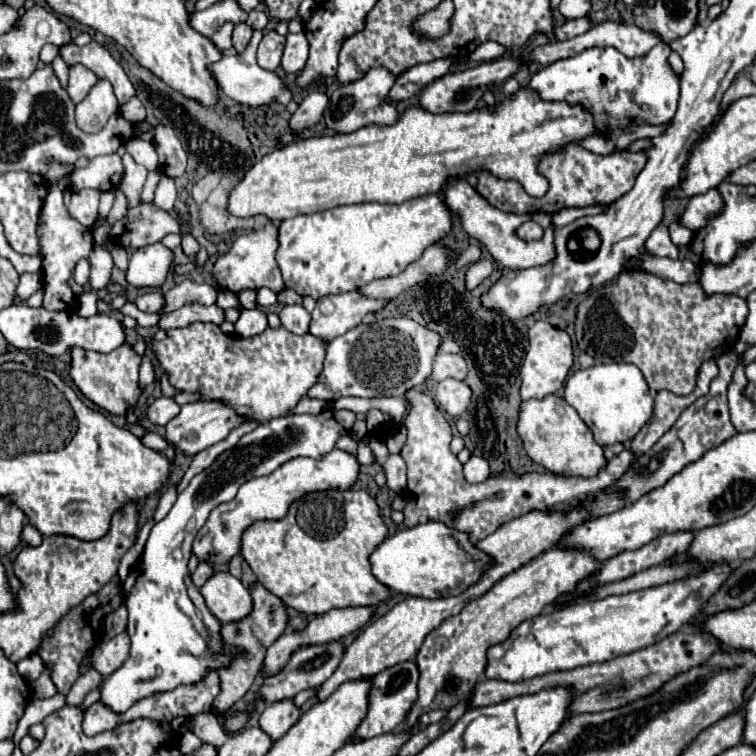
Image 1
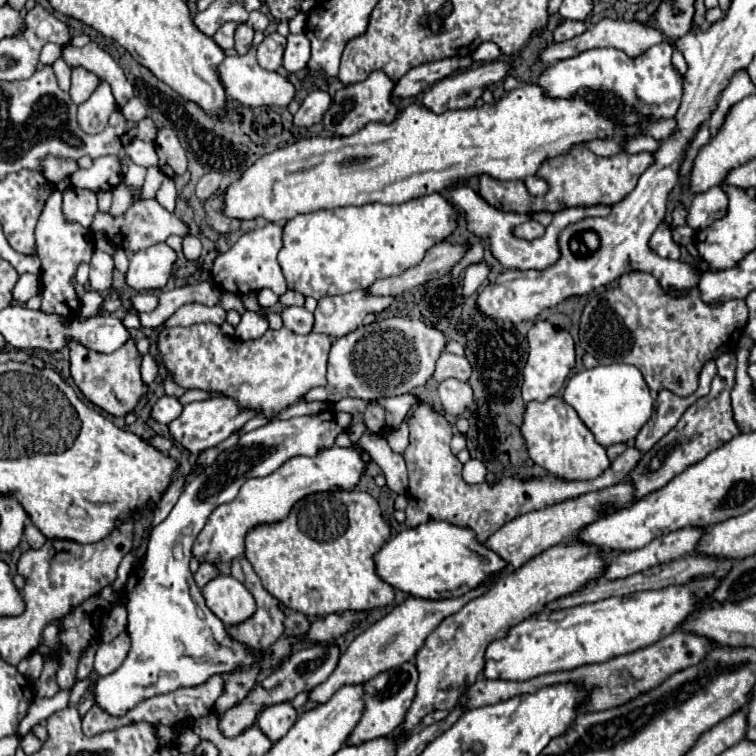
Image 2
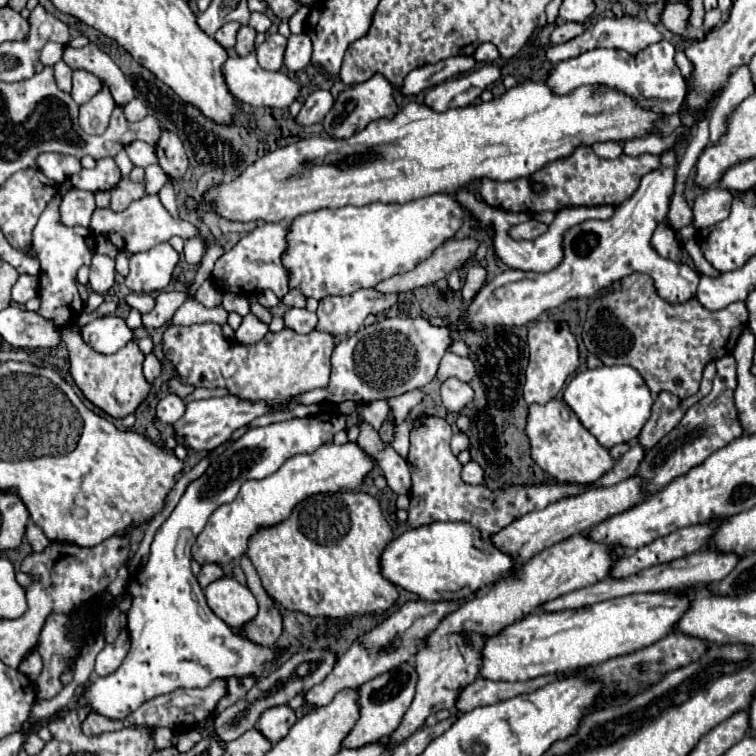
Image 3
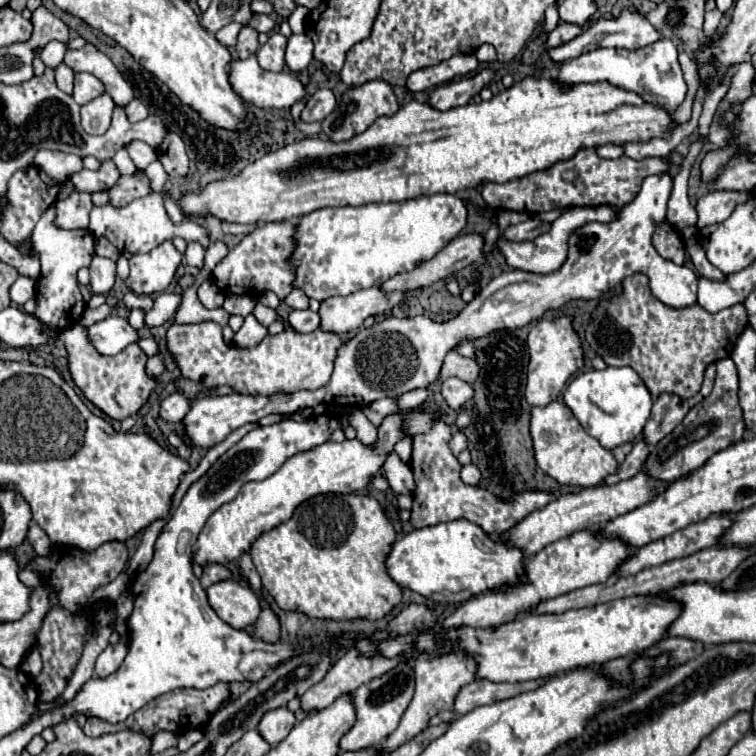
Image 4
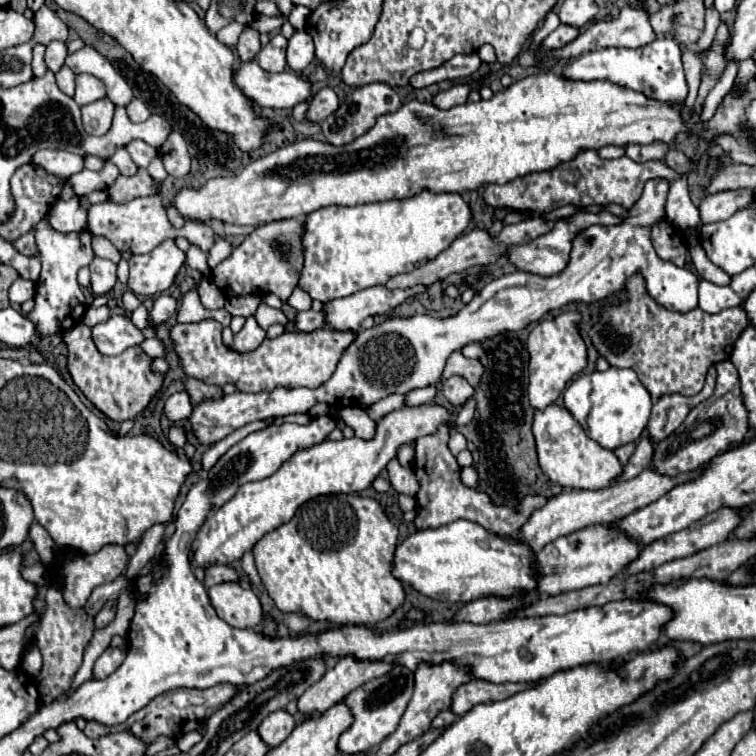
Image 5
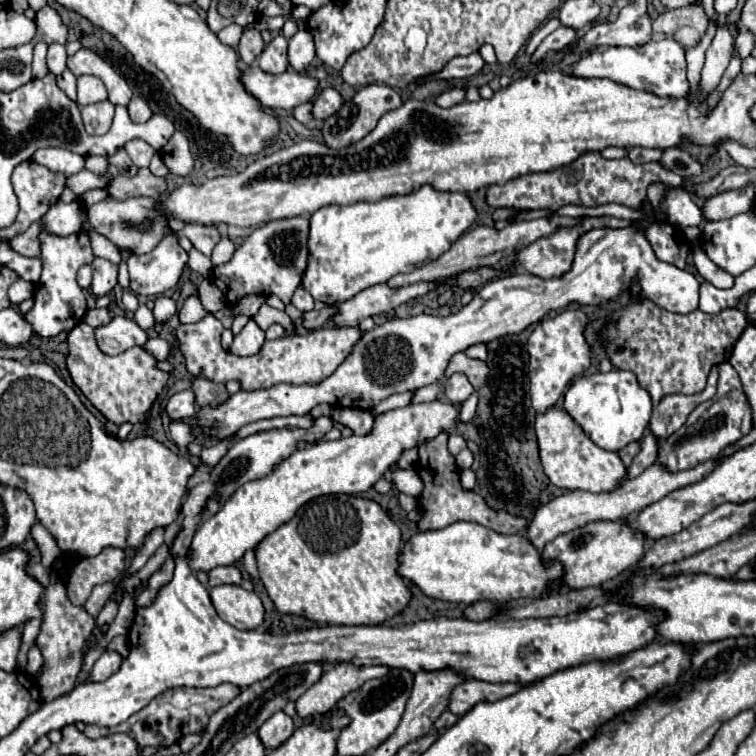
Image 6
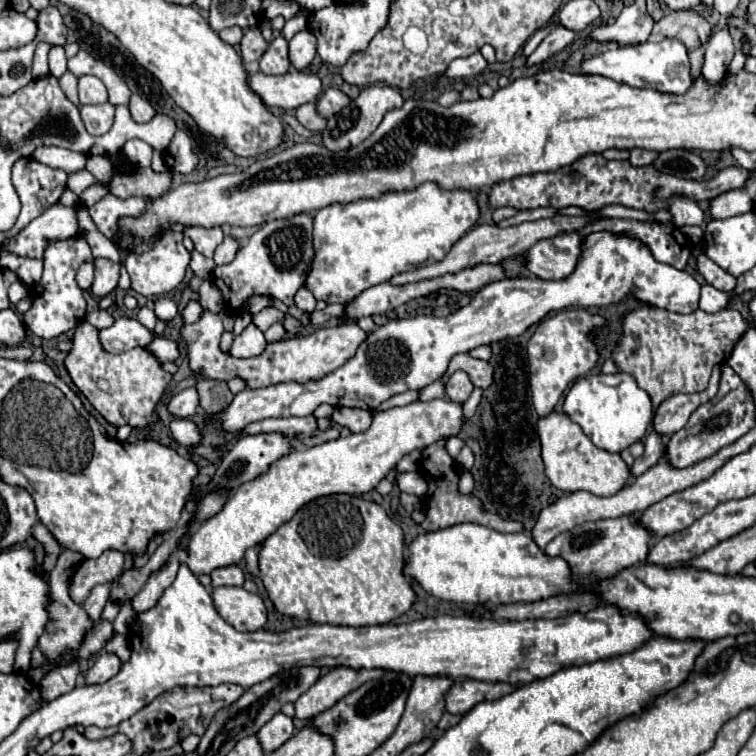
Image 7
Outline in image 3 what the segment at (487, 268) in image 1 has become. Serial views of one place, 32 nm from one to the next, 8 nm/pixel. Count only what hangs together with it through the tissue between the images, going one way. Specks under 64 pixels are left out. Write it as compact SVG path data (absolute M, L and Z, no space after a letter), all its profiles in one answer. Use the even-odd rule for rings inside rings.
M470 266L468 274L466 274L466 282L462 286L462 296L464 300L472 300L476 296L476 292L480 290L480 286L486 280L486 268L484 266Z

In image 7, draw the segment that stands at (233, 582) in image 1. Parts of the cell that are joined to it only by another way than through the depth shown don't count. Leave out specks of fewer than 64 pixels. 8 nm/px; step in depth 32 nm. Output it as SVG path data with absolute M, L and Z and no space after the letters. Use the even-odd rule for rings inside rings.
M220 586L220 588L212 590L212 600L214 600L218 614L236 630L252 632L252 630L260 630L266 624L266 608L264 608L264 602L258 594L246 592L240 586Z

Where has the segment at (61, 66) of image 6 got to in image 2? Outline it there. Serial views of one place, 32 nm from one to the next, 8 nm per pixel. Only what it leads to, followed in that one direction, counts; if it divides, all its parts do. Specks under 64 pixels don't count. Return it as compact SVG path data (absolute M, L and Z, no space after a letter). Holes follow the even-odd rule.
M46 44L40 52L40 62L42 64L52 64L56 58L62 56L62 46L58 44Z

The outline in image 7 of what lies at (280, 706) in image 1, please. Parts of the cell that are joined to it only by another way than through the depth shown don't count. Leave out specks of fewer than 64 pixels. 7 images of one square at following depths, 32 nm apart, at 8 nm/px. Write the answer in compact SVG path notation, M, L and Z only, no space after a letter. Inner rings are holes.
M278 712L276 716L272 716L260 730L258 730L258 740L264 748L264 752L274 752L278 750L286 740L290 740L294 734L294 724L292 718L288 718L286 714Z

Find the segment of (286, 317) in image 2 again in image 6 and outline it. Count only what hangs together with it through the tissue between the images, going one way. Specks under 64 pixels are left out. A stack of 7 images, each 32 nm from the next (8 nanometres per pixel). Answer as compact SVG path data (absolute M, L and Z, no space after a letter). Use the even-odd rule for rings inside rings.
M332 306L316 312L316 310L310 310L310 312L304 312L302 314L302 326L308 328L308 330L314 330L314 328L322 328L328 324L328 316L332 316L336 310Z

